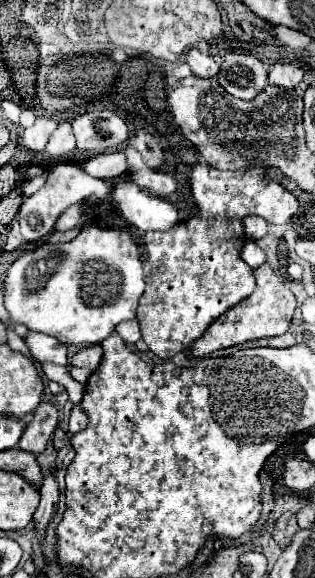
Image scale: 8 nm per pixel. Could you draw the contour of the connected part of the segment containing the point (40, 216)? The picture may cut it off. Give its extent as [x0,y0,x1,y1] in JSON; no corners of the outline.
[17,164,109,242]

